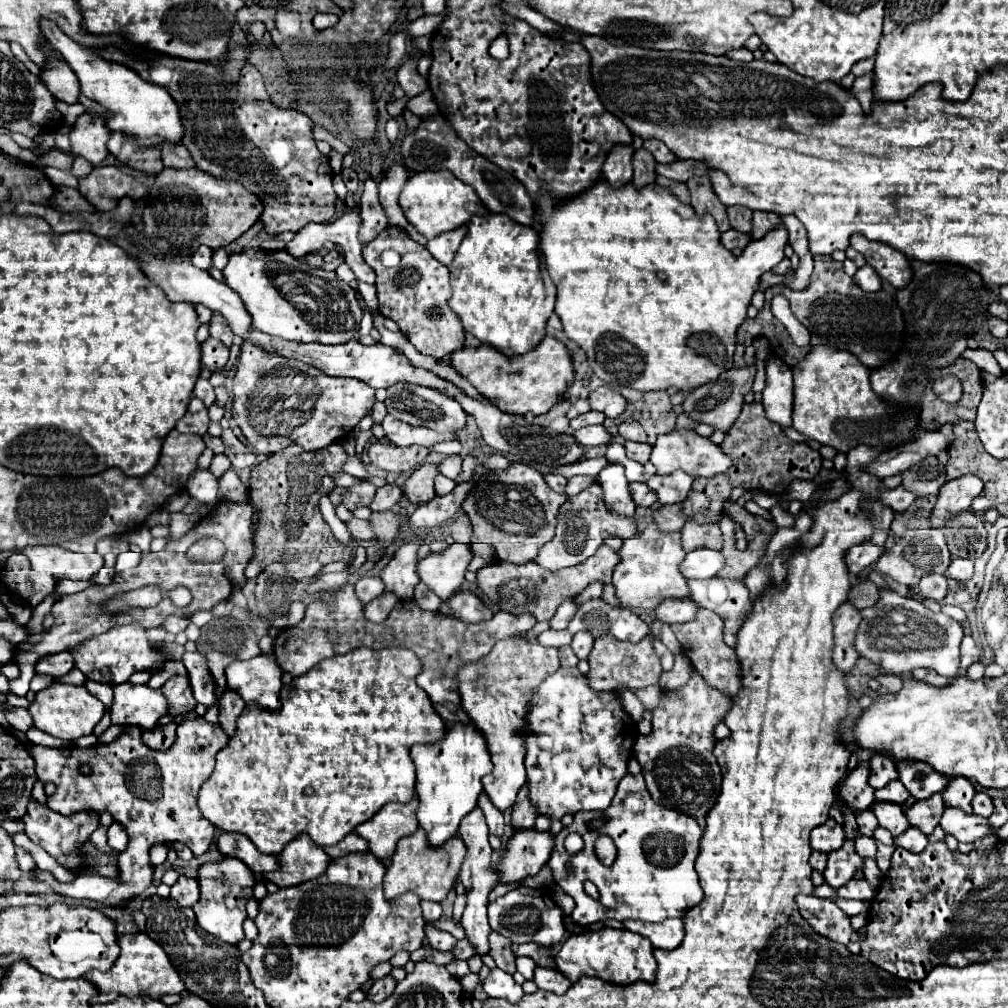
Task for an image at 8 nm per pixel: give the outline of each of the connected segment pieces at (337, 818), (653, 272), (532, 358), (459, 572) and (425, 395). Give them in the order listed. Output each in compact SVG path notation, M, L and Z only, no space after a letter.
M359 647L359 649L353 649L345 655L335 655L335 659L325 659L319 665L315 665L311 671L307 671L305 675L293 677L293 681L289 685L283 685L283 689L281 689L283 707L279 711L273 711L273 713L263 711L255 703L247 705L243 709L241 717L237 719L237 733L229 739L227 747L219 751L215 771L203 783L203 789L199 791L197 805L199 805L201 813L215 827L219 827L223 831L247 835L261 853L279 855L283 851L283 847L301 833L311 835L311 839L319 845L335 845L345 835L349 835L359 823L371 819L385 803L391 803L391 801L407 803L415 795L415 765L409 757L409 747L415 743L435 743L435 741L443 739L443 735L445 735L445 723L435 713L427 693L423 689L419 689L415 683L415 677L419 675L419 671L423 671L423 665L419 663L419 657L409 649L391 647L391 649L375 651L375 649Z
M601 179L591 187L591 191L585 191L579 197L561 203L559 207L557 203L551 203L549 197L543 197L541 205L535 209L535 215L543 223L541 253L547 263L551 281L557 289L555 313L559 315L567 337L573 339L587 353L587 361L595 375L599 375L599 379L603 379L605 383L613 383L615 387L631 387L637 391L691 391L703 383L711 383L711 379L717 379L723 371L731 369L733 351L737 343L737 329L747 317L747 307L751 305L751 299L761 285L761 275L765 271L771 271L783 259L783 249L787 245L787 231L785 227L779 227L775 231L769 231L763 239L751 241L745 247L745 251L737 257L723 247L721 233L711 215L697 215L689 205L683 205L673 193L659 185L647 185L643 189L637 189L629 183L619 189L613 189L607 185L605 179Z
M545 337L533 351L523 355L503 355L491 345L481 345L477 349L463 347L449 357L451 367L465 377L483 397L487 397L495 407L507 413L547 413L571 387L573 383L573 363L567 347L555 339Z
M453 543L443 553L431 553L419 561L417 573L421 583L425 583L441 601L457 593L465 581L465 571L471 561L469 545Z
M397 383L397 385L389 387L385 405L387 405L389 415L393 415L395 419L415 425L415 427L425 425L427 429L433 429L439 433L455 433L457 435L461 429L465 429L465 423L467 423L467 415L455 399L445 397L443 393L433 391L429 387L417 387L411 383Z

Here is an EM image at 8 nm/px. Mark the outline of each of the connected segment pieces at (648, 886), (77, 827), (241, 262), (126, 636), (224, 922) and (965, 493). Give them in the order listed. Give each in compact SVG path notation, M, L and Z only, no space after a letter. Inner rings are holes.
M627 773L615 793L611 807L603 811L607 819L603 823L603 833L609 835L617 845L617 859L611 867L599 863L595 855L595 839L601 835L599 829L589 829L589 821L585 821L585 811L573 817L573 823L565 827L555 837L555 851L551 853L549 865L553 869L555 881L563 887L567 895L571 895L577 903L571 913L573 921L587 927L605 919L643 919L643 921L663 921L669 917L683 917L691 907L699 905L703 899L703 891L699 885L699 877L695 871L695 859L699 855L699 839L703 829L689 815L677 813L673 809L657 805L645 789L643 775ZM579 833L585 841L583 851L571 855L565 851L563 841L565 835ZM571 863L571 871L567 869ZM583 881L595 883L599 889L599 899L593 899L585 893Z
M31 799L29 807L27 807L27 813L21 821L25 823L27 837L33 843L37 843L39 847L43 847L51 857L55 857L59 865L63 865L65 869L69 869L73 873L79 873L85 867L81 847L87 843L91 833L99 827L99 813L97 811L79 811L79 817L63 817L63 815L51 811L49 807L39 805Z
M245 249L229 257L223 269L225 283L239 293L247 311L253 317L253 327L287 339L307 343L347 343L357 337L361 307L349 283L341 281L335 273L315 269L305 261L293 259L287 251L255 251Z
M123 625L113 627L111 631L89 639L89 643L83 643L81 647L71 649L75 657L75 667L91 681L107 683L107 685L119 685L129 681L129 677L137 671L149 671L155 665L155 671L159 669L159 651L153 649L147 641L145 629L139 625Z
M223 859L221 863L205 863L199 869L201 899L193 905L199 927L231 945L237 945L241 939L245 939L245 933L243 933L243 921L247 917L245 903L249 895L253 893L253 883L255 883L255 877L251 869L239 859Z
M963 475L955 481L947 481L947 485L939 491L931 525L943 527L943 523L961 511L967 511L971 507L971 501L983 491L983 481L975 475Z

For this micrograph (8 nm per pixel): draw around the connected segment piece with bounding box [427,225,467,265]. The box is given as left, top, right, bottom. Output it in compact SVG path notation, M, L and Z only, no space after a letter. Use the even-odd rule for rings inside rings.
M463 225L463 227L455 229L455 231L449 231L447 235L439 235L439 239L431 239L431 241L427 243L427 249L429 249L429 253L431 253L435 259L439 259L443 265L451 265L453 255L455 255L455 251L457 251L461 239L465 237L465 233L467 233L467 227Z

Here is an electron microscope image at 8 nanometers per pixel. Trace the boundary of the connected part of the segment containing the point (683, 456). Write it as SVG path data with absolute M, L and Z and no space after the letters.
M671 431L667 435L659 435L659 441L651 453L651 463L657 467L659 475L669 475L675 469L683 469L691 477L715 477L731 467L731 459L723 455L721 447L711 443L707 437L699 437L695 431Z

